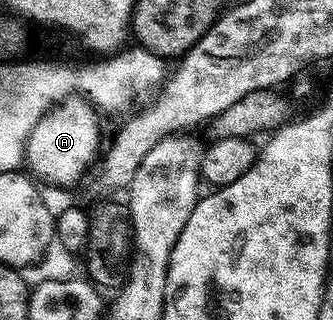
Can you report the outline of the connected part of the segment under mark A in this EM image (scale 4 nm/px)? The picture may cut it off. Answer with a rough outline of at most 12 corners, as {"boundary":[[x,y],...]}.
{"boundary":[[62,102],[37,117],[24,162],[72,185],[101,149],[95,107]]}

